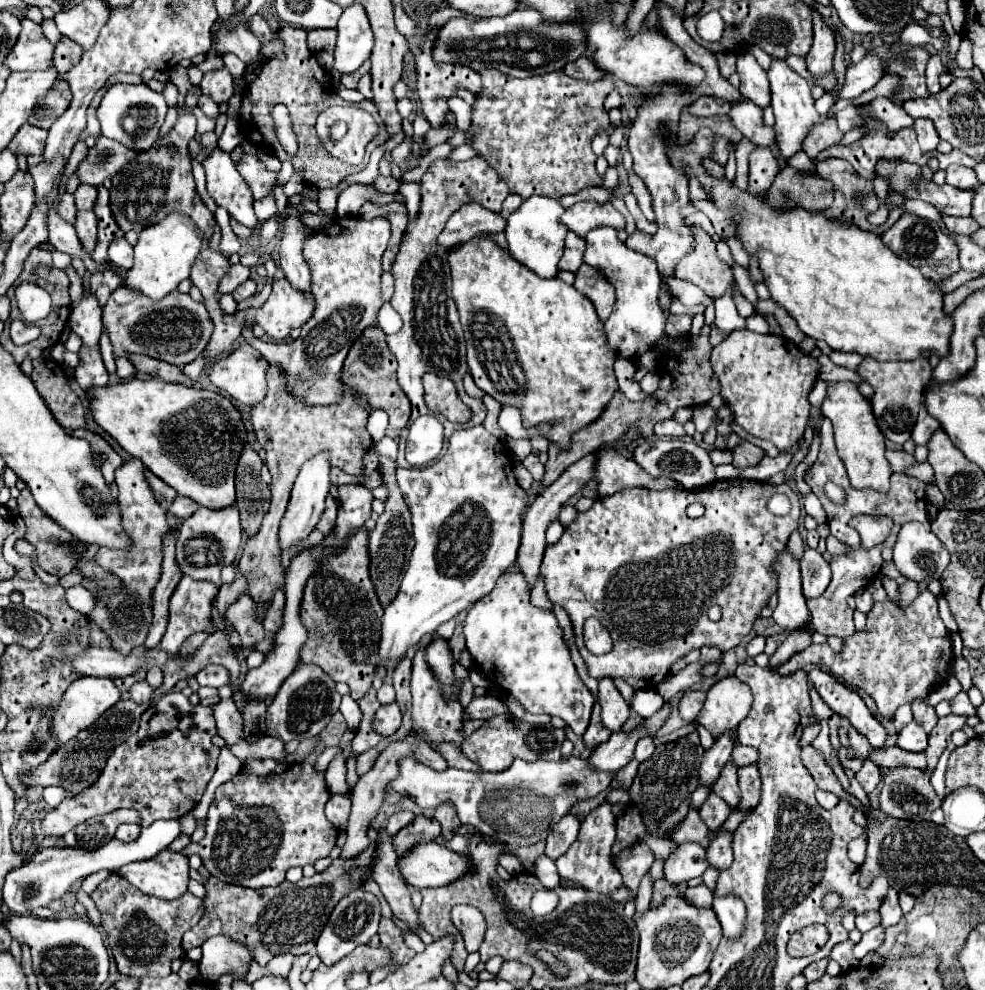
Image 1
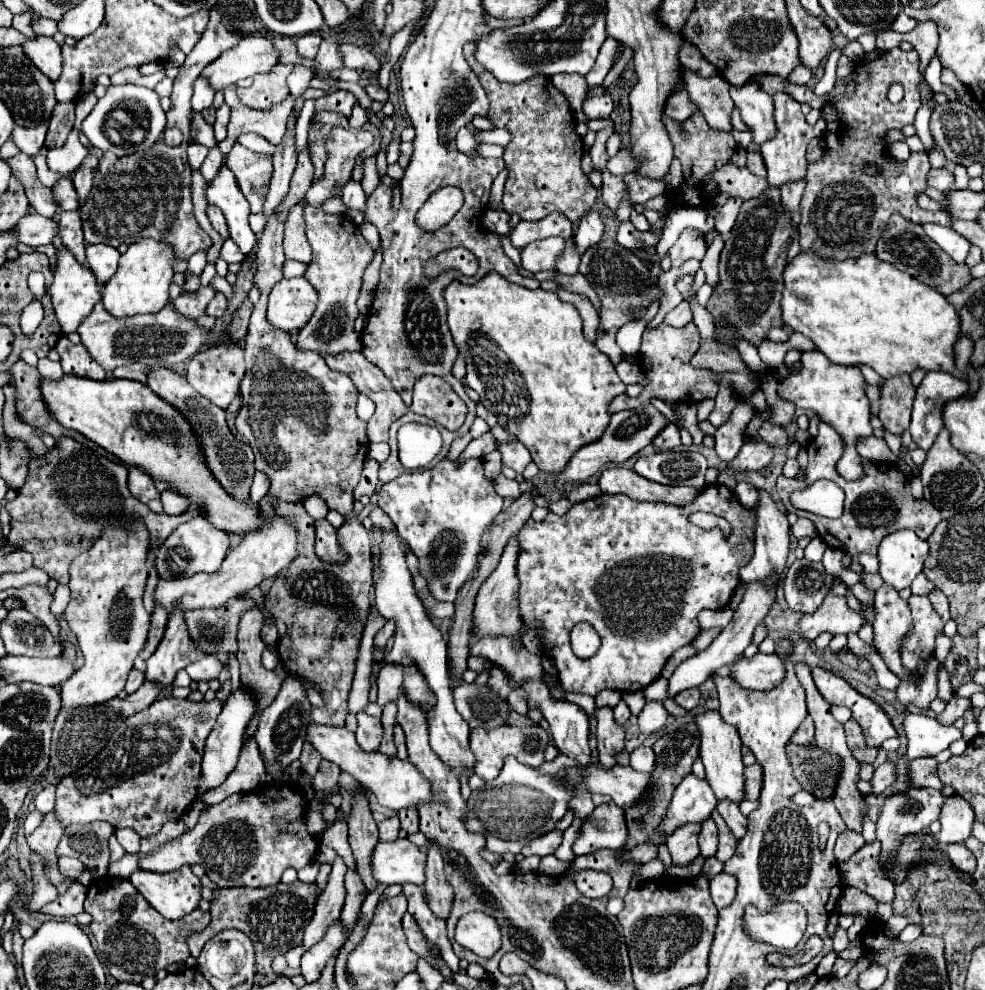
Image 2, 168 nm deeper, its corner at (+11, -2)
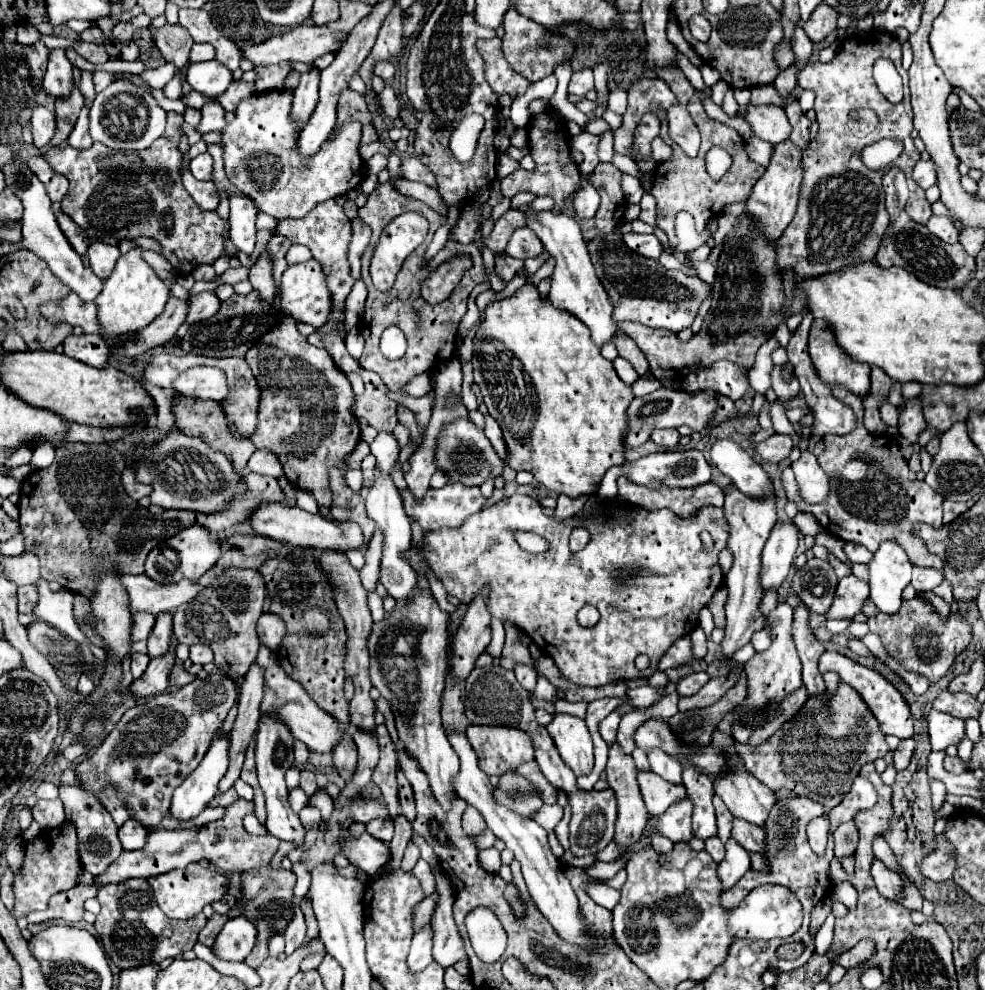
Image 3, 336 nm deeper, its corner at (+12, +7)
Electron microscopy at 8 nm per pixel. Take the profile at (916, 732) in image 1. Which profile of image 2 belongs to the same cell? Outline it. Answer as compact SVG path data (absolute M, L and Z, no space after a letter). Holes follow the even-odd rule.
M906 713L904 733L908 739L906 751L910 759L932 757L946 749L952 741L962 737L962 733L956 727L942 727L936 719L916 713Z

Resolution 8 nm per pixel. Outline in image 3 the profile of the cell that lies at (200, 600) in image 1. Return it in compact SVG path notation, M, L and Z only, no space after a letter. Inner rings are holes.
M169 650L165 656L161 658L151 658L147 670L143 672L141 678L133 680L133 684L129 686L131 696L135 698L143 698L143 696L153 696L153 694L161 694L167 690L169 686L169 670L175 664L175 656L173 650Z

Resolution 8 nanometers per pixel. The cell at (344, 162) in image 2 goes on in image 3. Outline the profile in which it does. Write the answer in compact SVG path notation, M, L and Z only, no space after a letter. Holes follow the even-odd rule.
M267 90L265 94L253 94L239 102L237 116L221 130L221 146L225 172L231 184L243 190L261 212L285 220L301 218L319 202L335 196L345 196L357 188L367 168L359 154L361 122L335 124L333 138L321 144L317 154L303 158L297 150L297 122L291 120L293 94L287 90Z

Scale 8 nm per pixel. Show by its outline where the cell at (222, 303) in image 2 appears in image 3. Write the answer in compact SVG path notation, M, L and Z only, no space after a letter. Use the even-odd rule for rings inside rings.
M201 292L189 298L189 310L187 310L187 324L195 324L201 320L211 318L217 310L219 310L221 302L217 300L217 296L213 292Z

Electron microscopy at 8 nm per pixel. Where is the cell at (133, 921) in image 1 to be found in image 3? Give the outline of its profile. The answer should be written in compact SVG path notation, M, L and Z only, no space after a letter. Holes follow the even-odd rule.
M125 880L121 884L109 884L103 886L97 894L97 900L101 904L101 912L97 914L95 930L101 938L101 944L107 952L107 956L121 968L137 968L145 964L159 964L165 958L179 958L185 950L193 950L199 934L199 926L193 920L173 920L167 918L161 908L157 906L157 900L153 898L153 890L147 880Z

